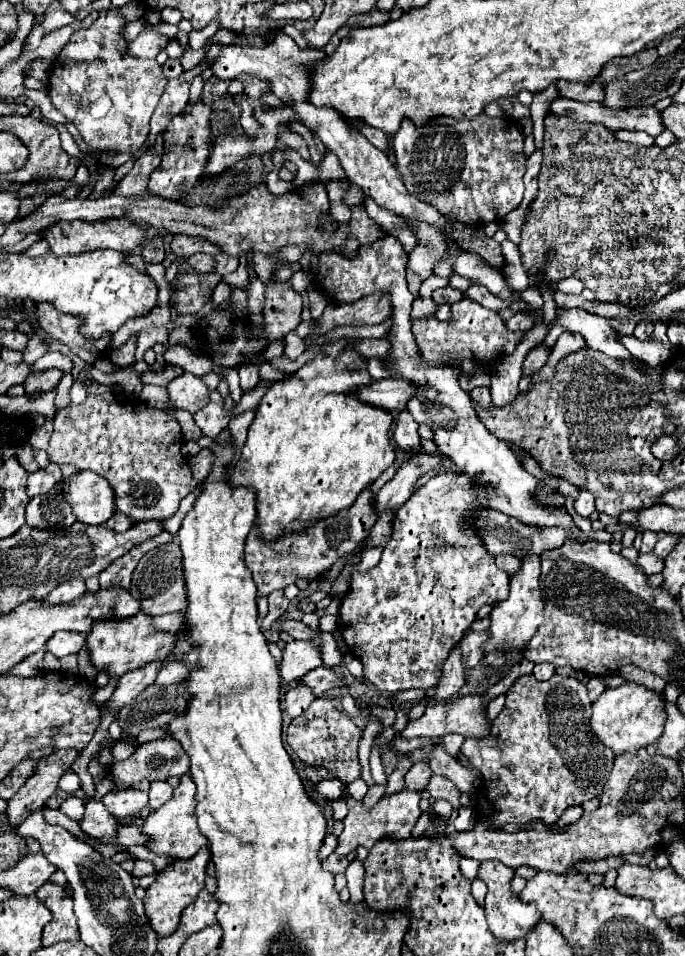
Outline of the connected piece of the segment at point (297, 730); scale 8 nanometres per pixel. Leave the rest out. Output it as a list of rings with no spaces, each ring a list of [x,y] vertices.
[[[315,698],[307,712],[295,718],[287,728],[287,744],[305,764],[325,766],[345,784],[361,778],[361,764],[357,758],[359,738],[361,728],[337,708],[335,698]]]

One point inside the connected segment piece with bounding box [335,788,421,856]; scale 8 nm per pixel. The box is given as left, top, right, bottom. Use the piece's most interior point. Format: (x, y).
(395, 816)

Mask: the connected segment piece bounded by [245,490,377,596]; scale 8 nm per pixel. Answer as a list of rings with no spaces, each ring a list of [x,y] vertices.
[[[369,490],[361,492],[361,496],[355,500],[353,508],[341,510],[327,520],[321,520],[301,532],[285,534],[283,540],[277,542],[265,542],[257,536],[257,528],[253,528],[245,542],[245,564],[253,574],[253,580],[257,584],[259,596],[269,596],[273,590],[285,588],[287,584],[293,584],[297,578],[317,578],[319,574],[327,572],[337,558],[341,558],[347,552],[353,552],[373,528],[377,516],[371,508],[373,496]]]

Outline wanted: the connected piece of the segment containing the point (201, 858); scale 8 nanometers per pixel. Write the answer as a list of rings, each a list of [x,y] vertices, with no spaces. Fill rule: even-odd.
[[[205,846],[191,860],[175,860],[163,872],[159,872],[155,882],[147,888],[147,894],[145,894],[145,900],[143,900],[145,914],[149,916],[149,926],[157,932],[159,938],[171,936],[177,930],[177,924],[179,924],[183,908],[187,904],[191,904],[197,898],[197,894],[201,892],[201,888],[205,886],[203,880],[205,880],[205,866],[209,862],[209,856],[211,856],[211,852]]]

